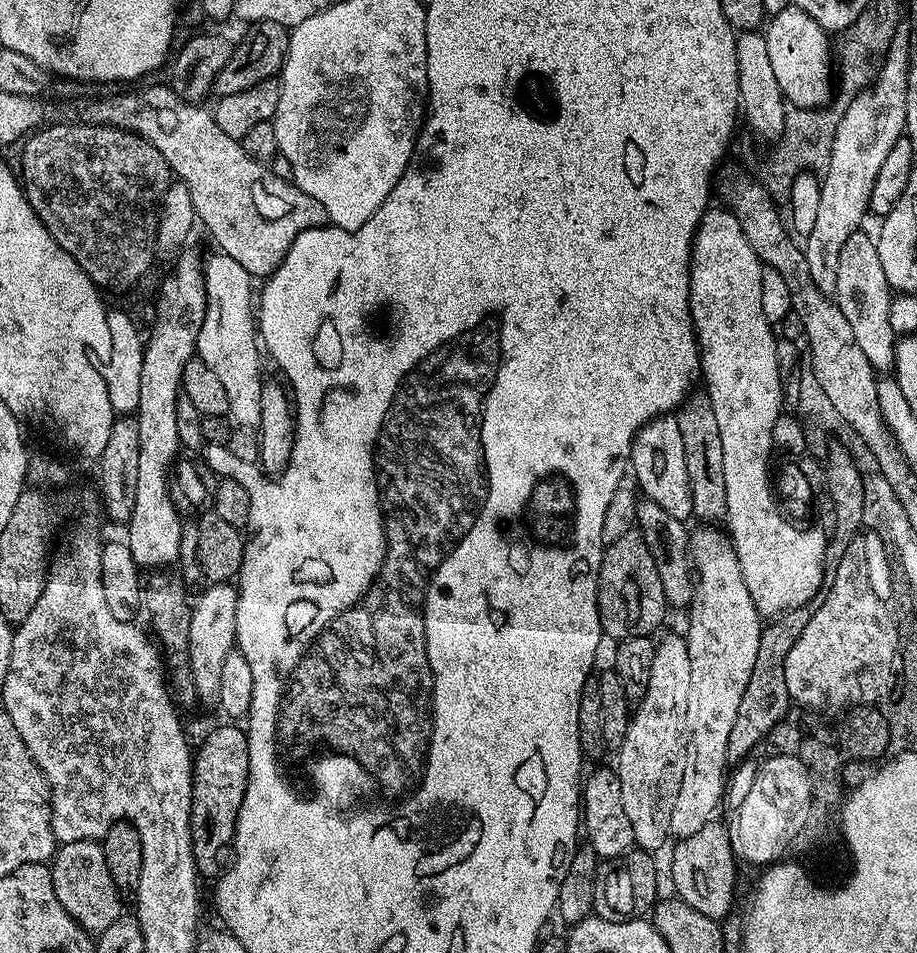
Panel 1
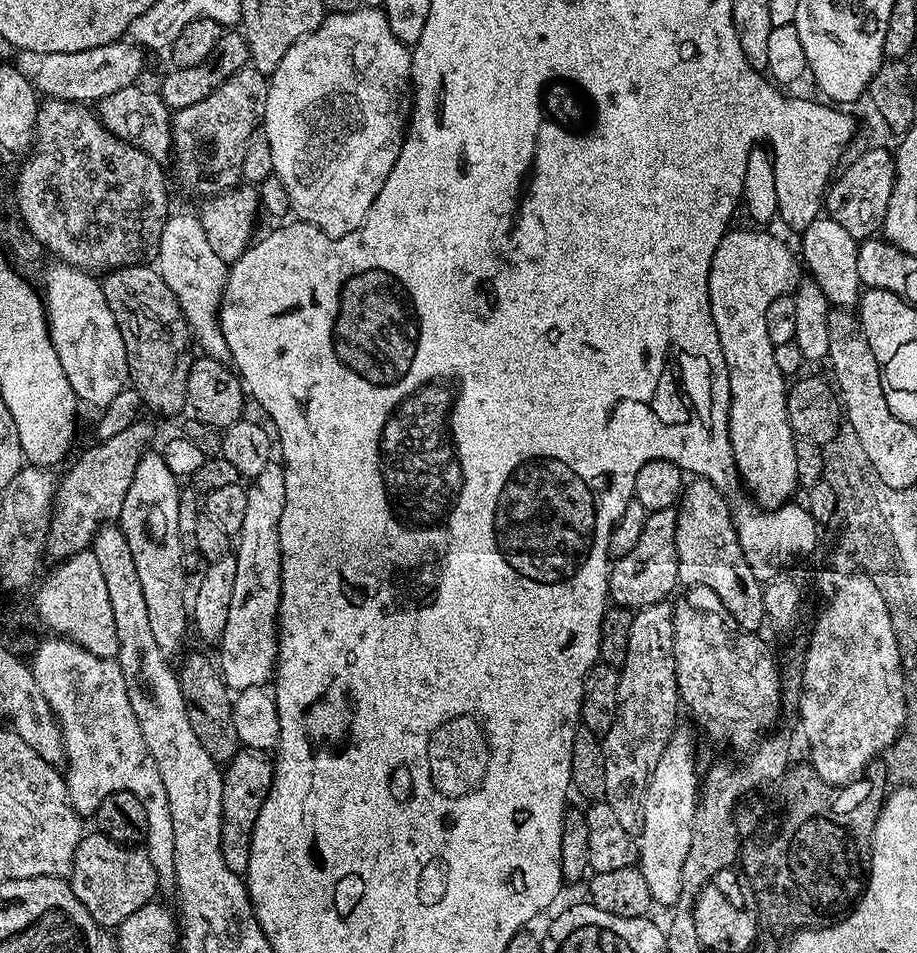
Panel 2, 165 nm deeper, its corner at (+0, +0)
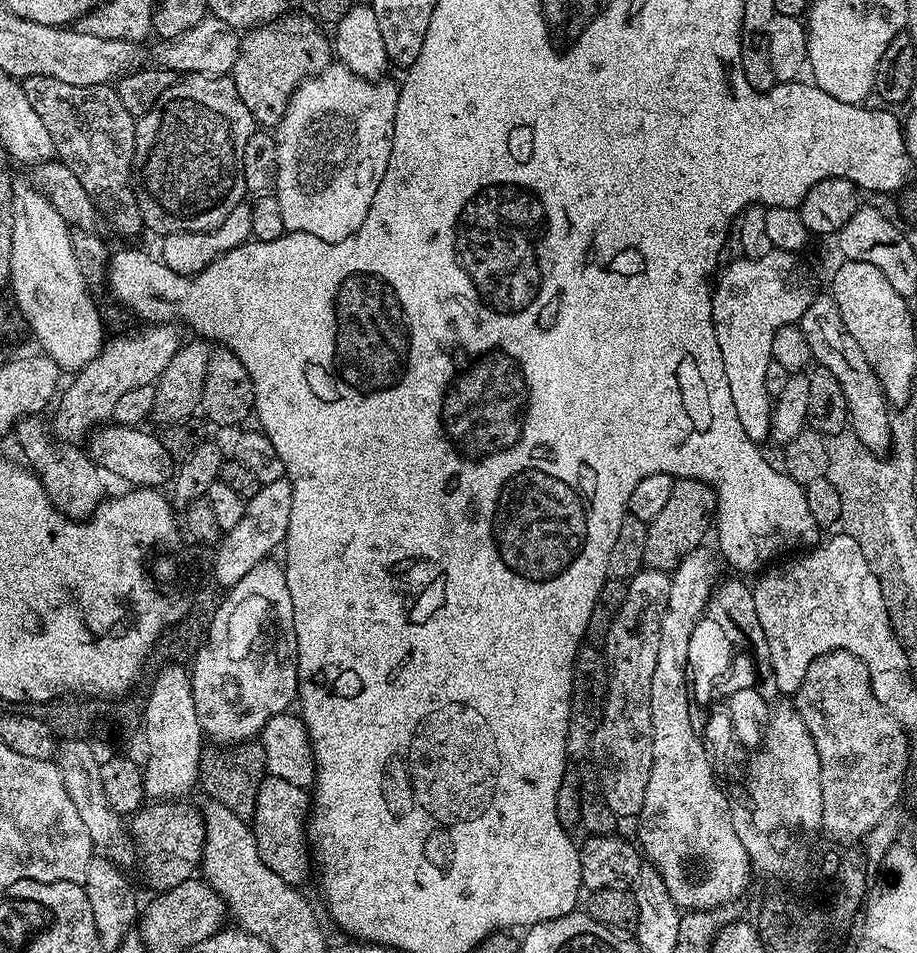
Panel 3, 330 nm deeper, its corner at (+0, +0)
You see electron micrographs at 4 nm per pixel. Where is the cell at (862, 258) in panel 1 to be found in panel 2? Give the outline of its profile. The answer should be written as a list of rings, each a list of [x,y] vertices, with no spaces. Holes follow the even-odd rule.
[[[817,218],[802,230],[799,251],[807,275],[816,281],[829,305],[849,310],[857,307],[862,291],[858,278],[858,242],[846,234],[843,226],[827,218]],[[804,251],[804,256],[803,252]]]

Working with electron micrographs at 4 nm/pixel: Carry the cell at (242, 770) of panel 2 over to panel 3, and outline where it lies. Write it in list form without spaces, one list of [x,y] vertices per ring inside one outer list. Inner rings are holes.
[[[265,775],[258,790],[256,809],[250,821],[262,862],[282,878],[282,882],[293,886],[304,886],[310,868],[310,844],[306,839],[306,821],[310,816],[310,796],[305,789],[286,782],[286,778]]]

